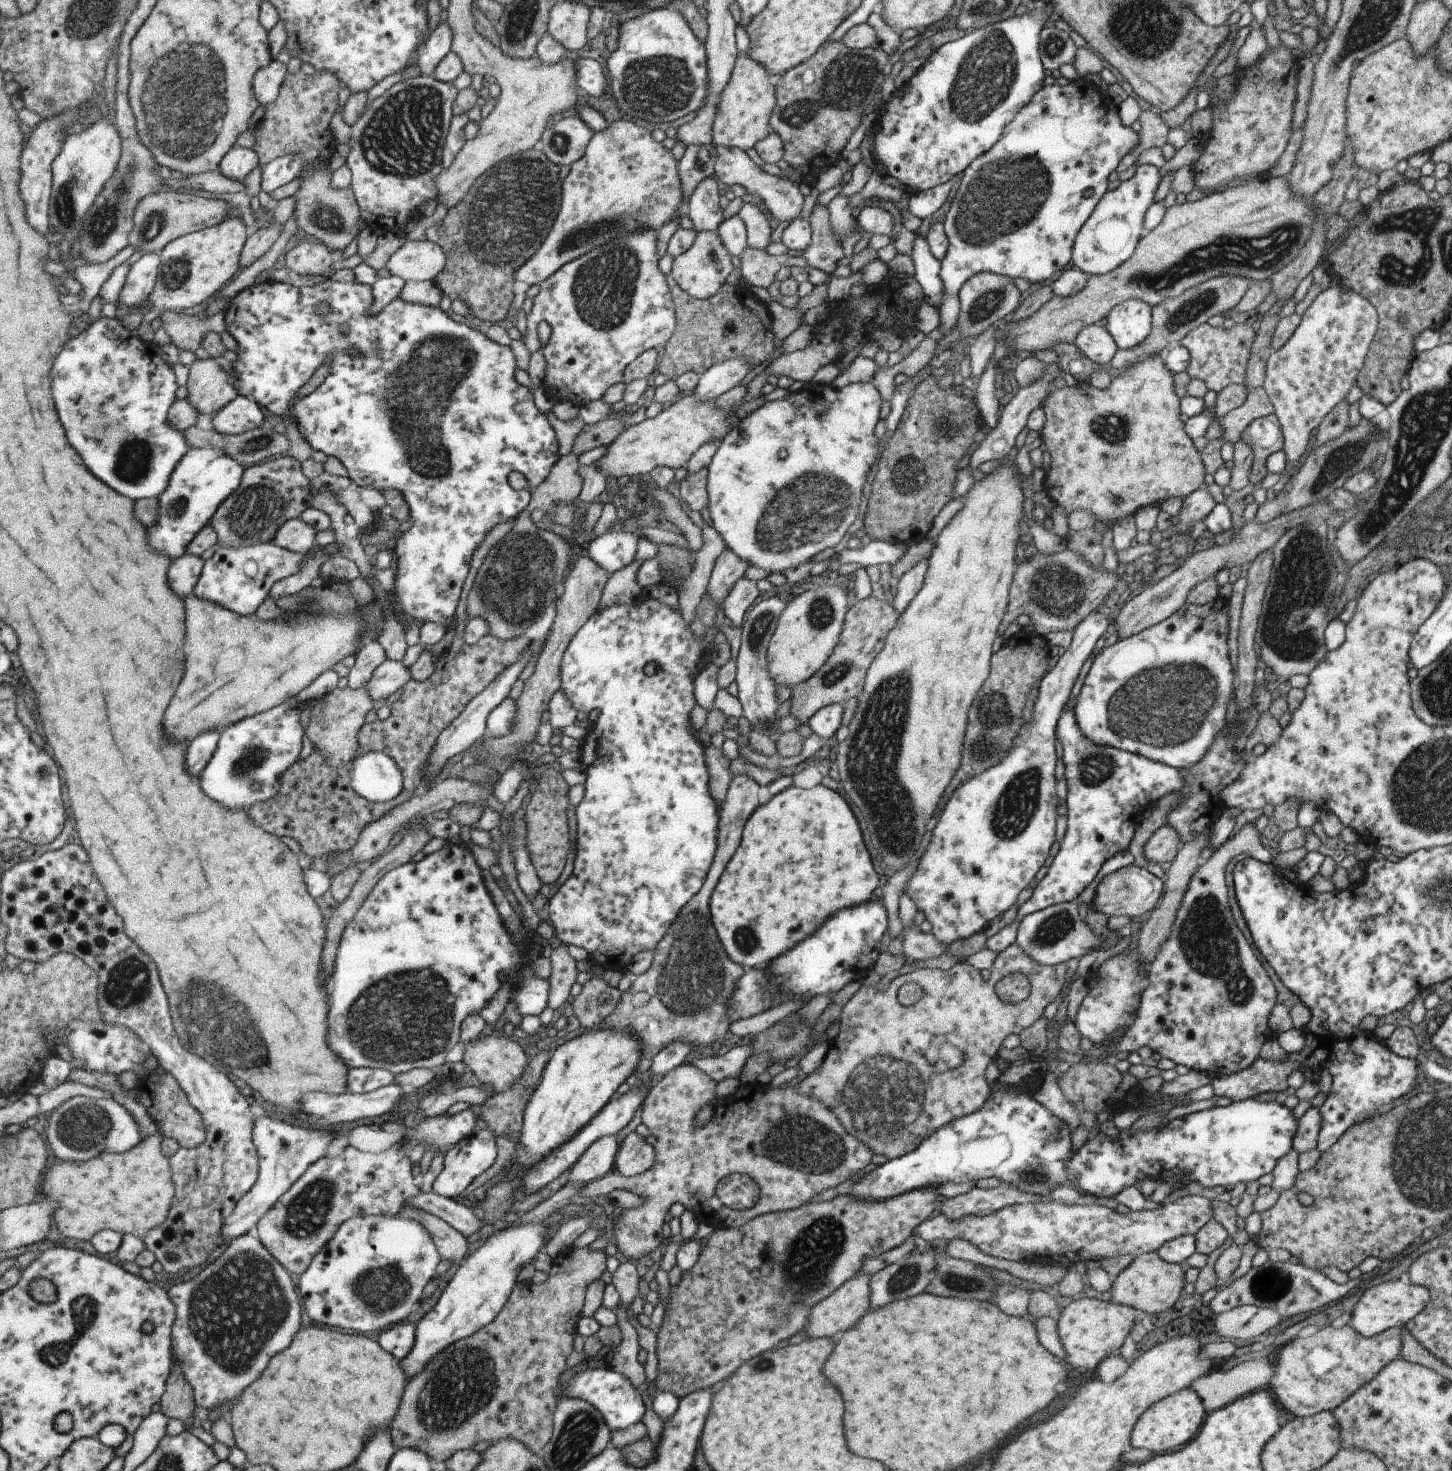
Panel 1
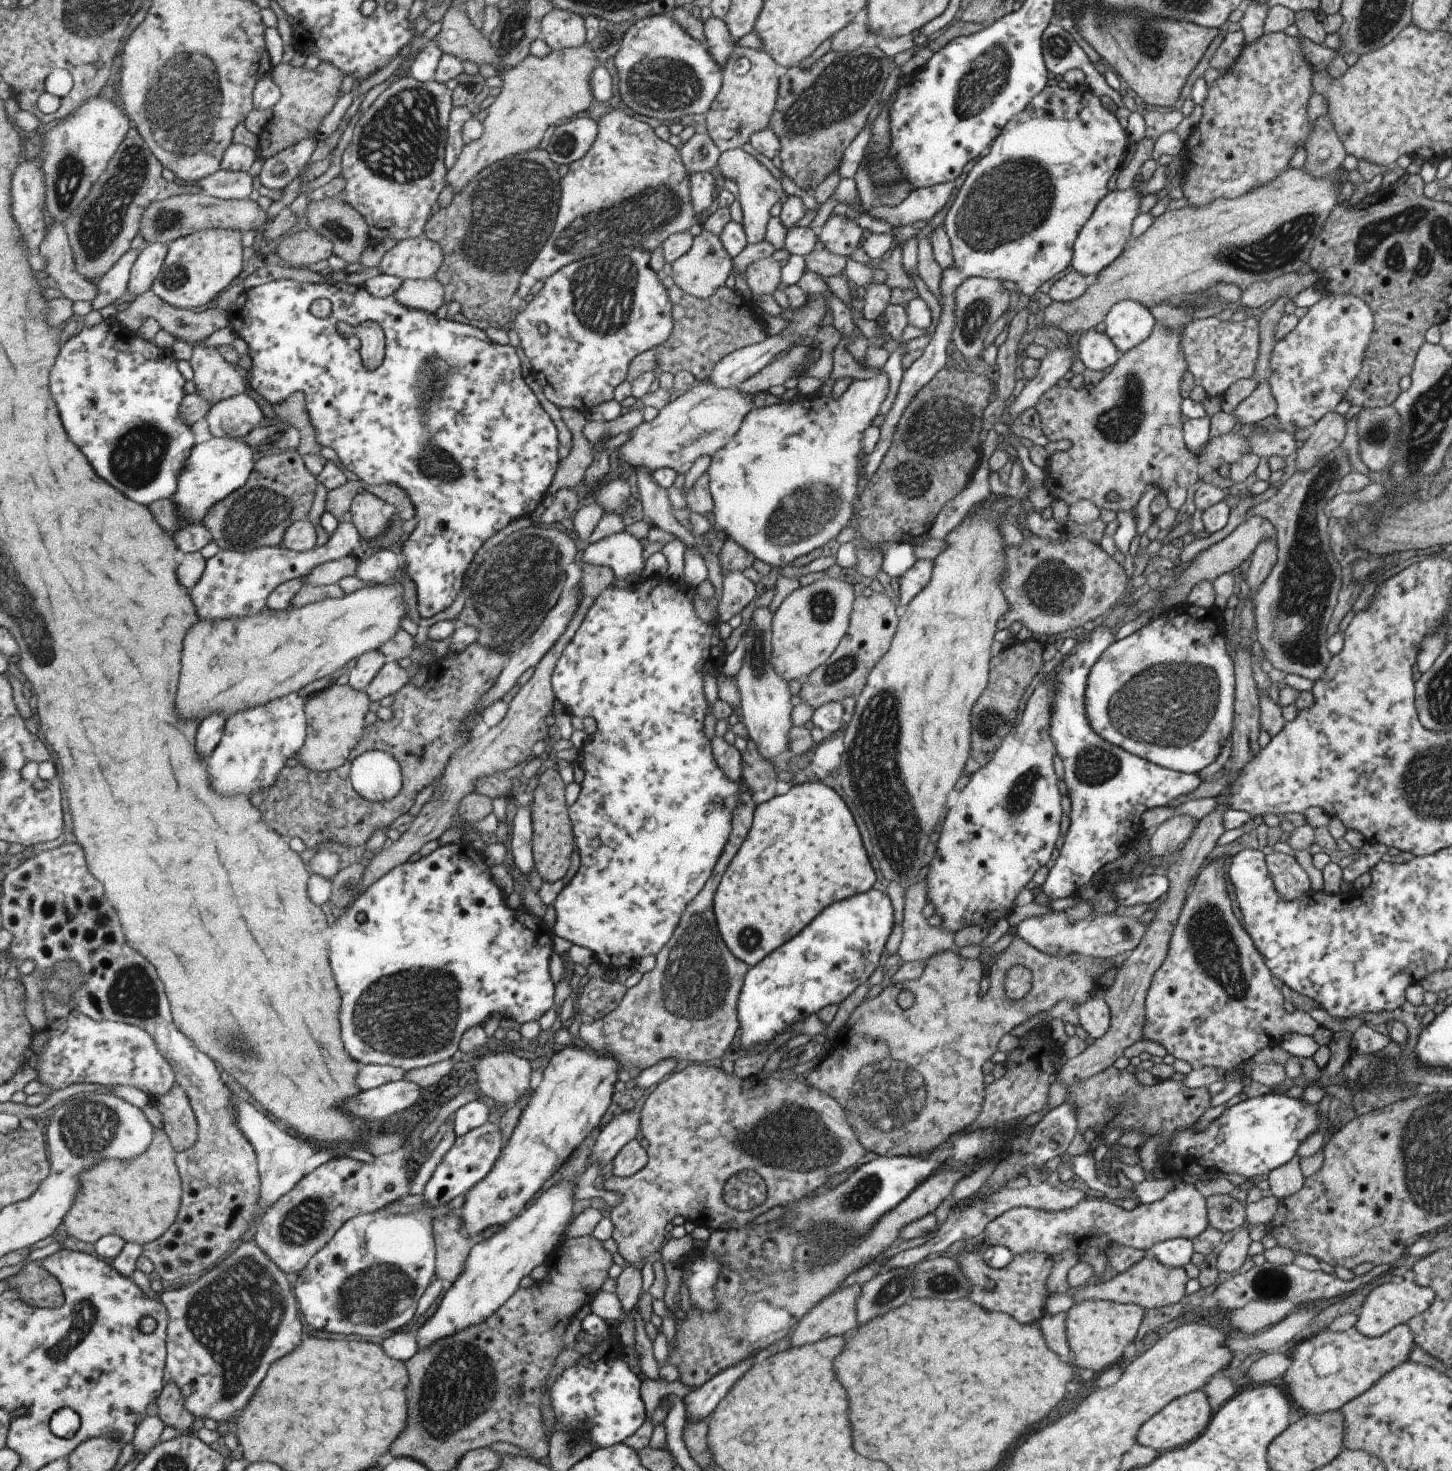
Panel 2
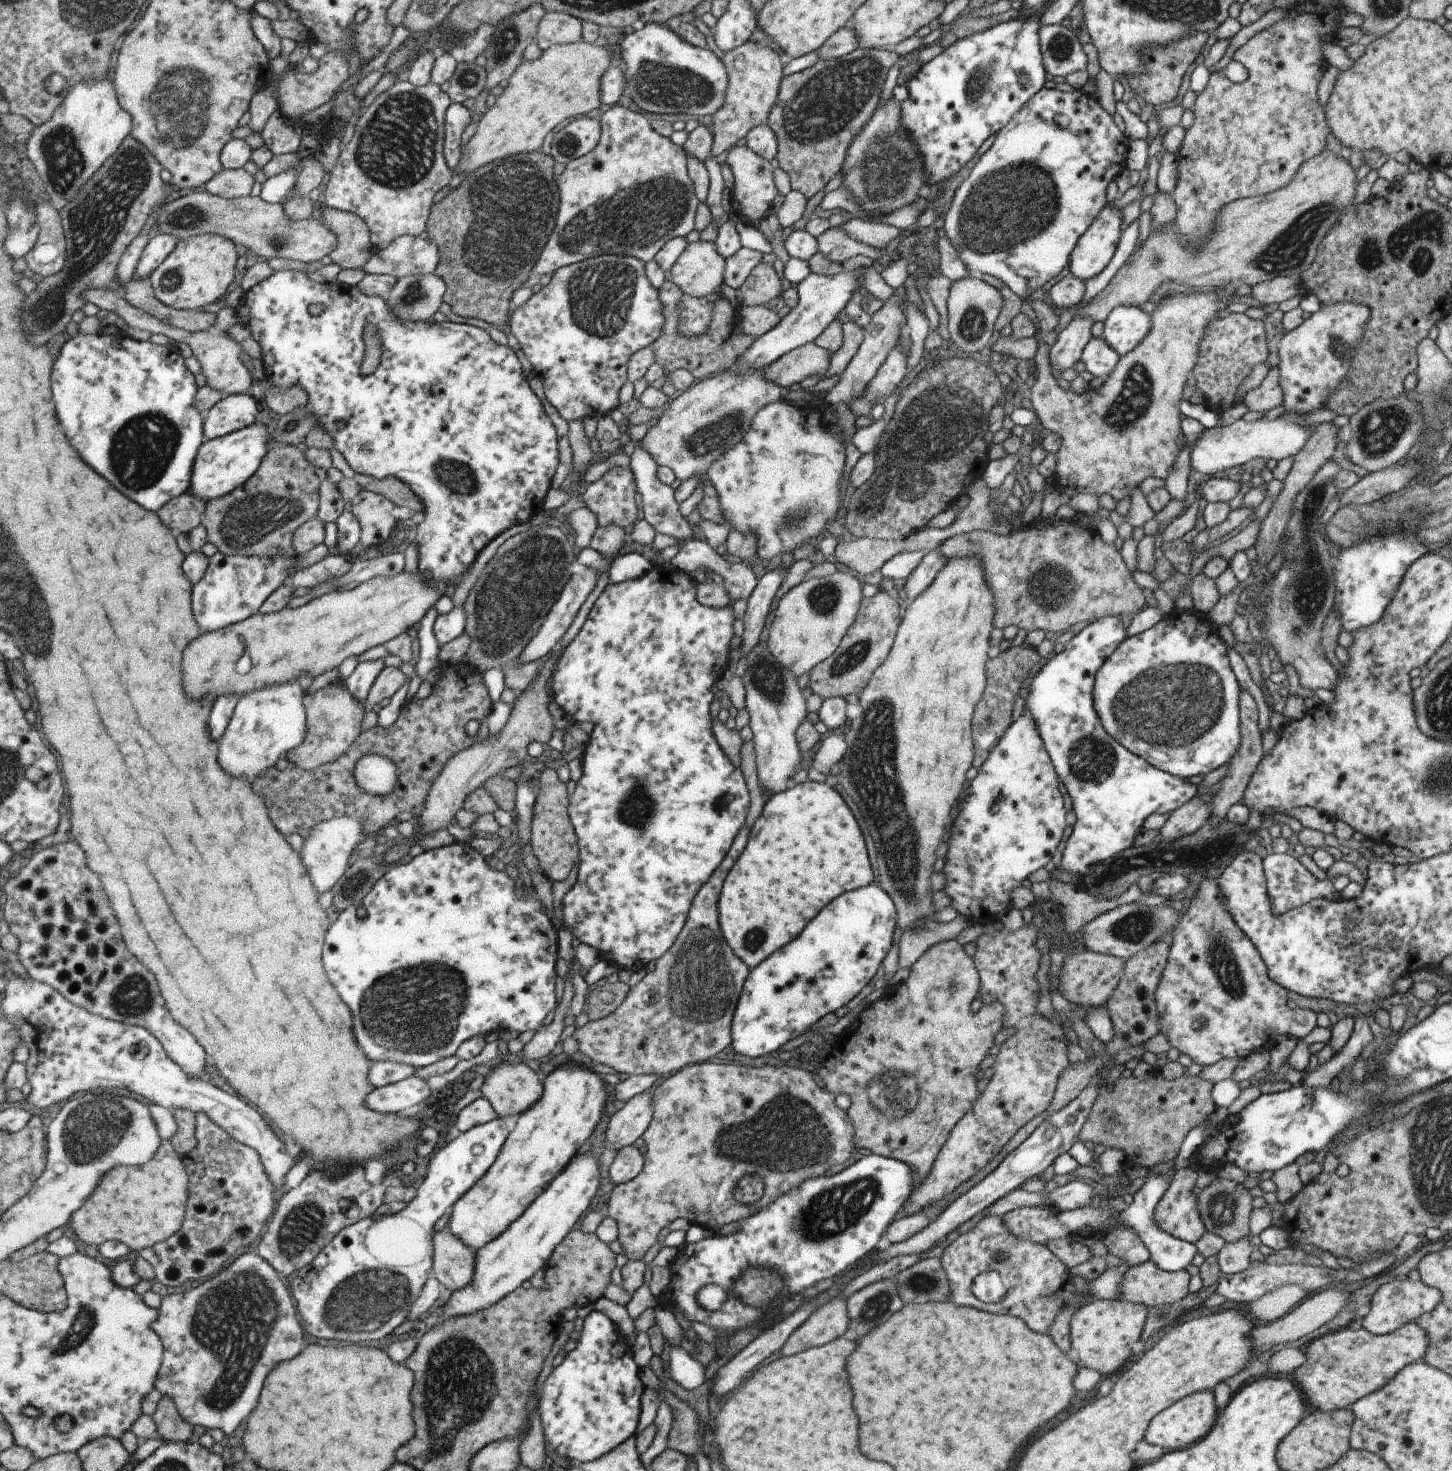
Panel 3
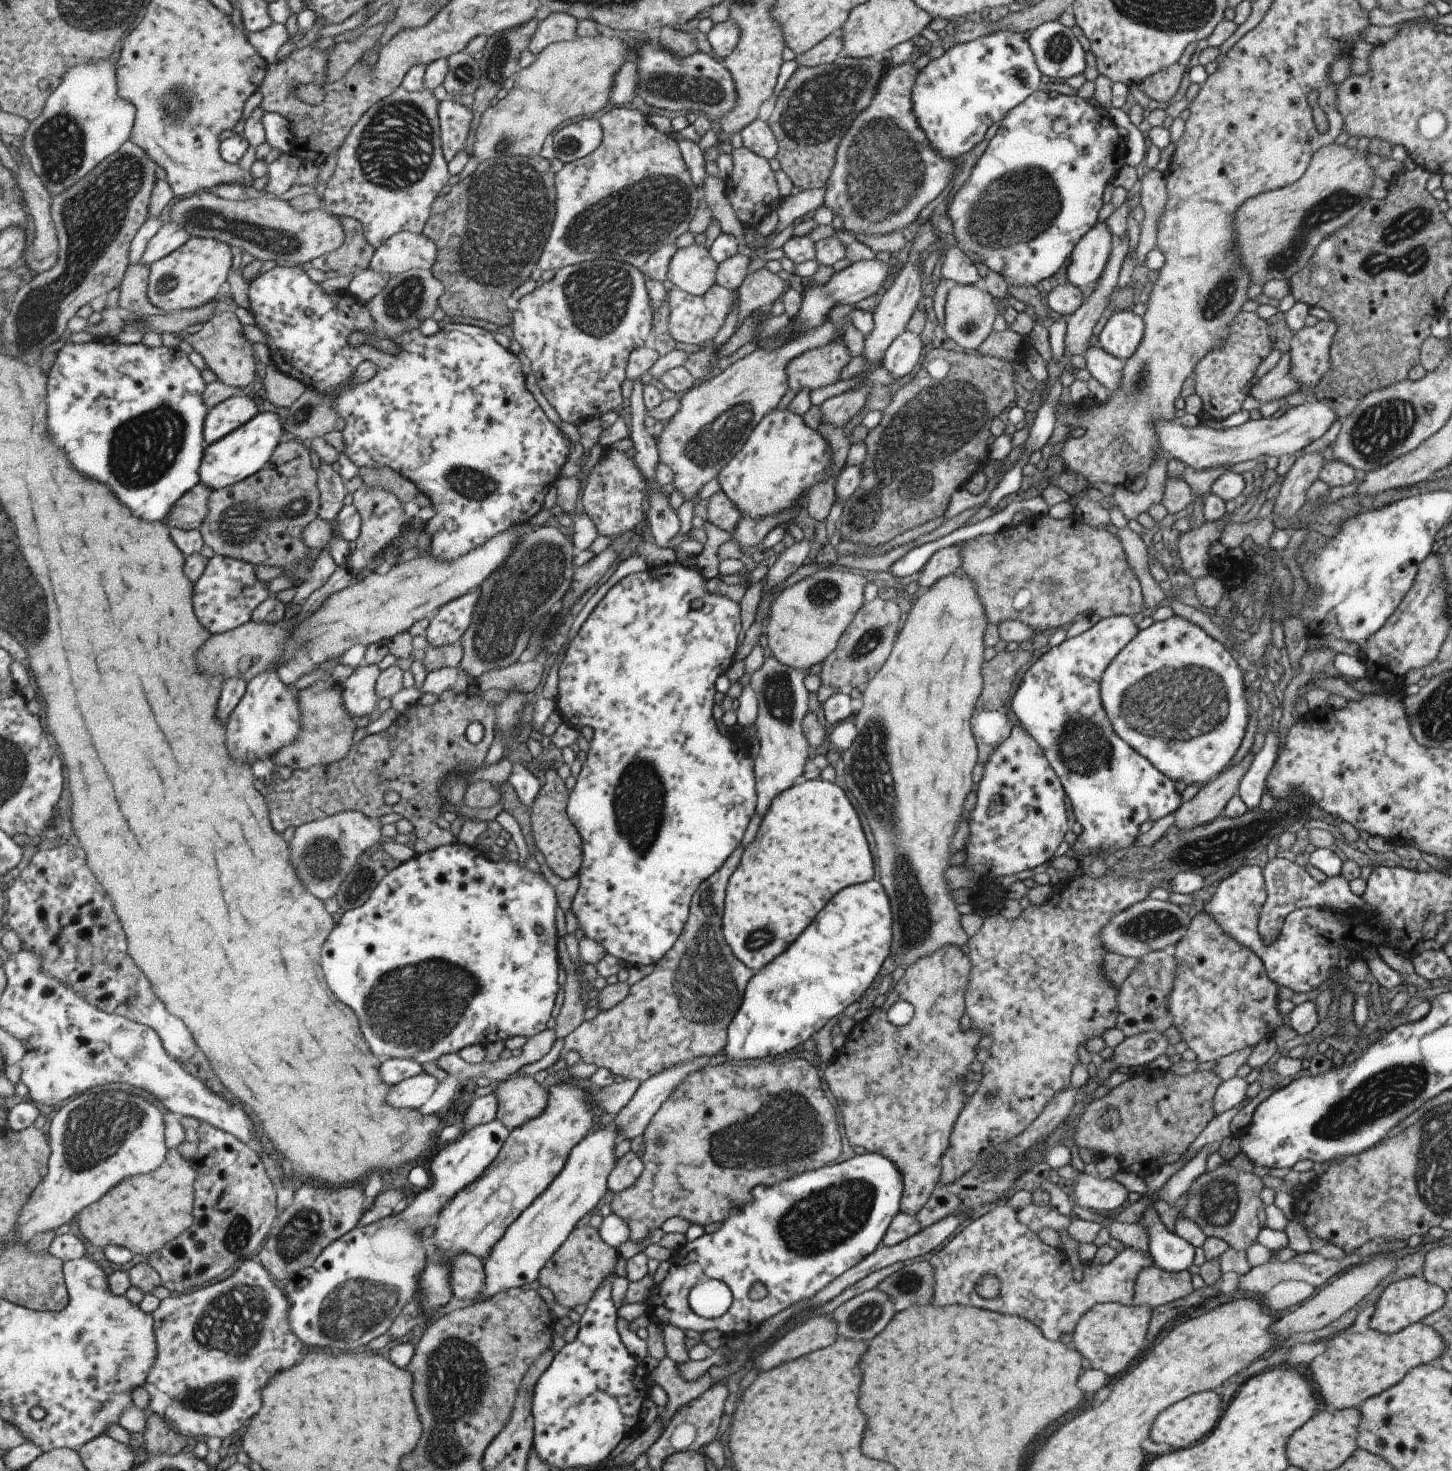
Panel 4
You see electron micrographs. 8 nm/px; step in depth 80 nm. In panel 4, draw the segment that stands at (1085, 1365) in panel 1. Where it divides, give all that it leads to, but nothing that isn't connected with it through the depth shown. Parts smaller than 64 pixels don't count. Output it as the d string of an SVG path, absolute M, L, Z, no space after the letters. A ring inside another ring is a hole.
M1112 1302L1094 1304L1081 1314L1070 1332L1073 1349L1081 1358L1087 1359L1091 1368L1102 1370L1109 1378L1121 1374L1131 1364L1131 1360L1144 1352L1149 1344L1145 1335L1150 1310L1147 1305Z

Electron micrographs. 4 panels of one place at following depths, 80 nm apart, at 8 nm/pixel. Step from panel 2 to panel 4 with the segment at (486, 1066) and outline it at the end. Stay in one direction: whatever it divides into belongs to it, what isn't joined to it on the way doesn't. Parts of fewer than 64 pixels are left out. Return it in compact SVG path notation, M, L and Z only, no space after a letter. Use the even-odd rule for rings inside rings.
M525 1074L501 1081L491 1094L498 1098L497 1120L511 1130L540 1115L547 1102L547 1091L543 1085Z

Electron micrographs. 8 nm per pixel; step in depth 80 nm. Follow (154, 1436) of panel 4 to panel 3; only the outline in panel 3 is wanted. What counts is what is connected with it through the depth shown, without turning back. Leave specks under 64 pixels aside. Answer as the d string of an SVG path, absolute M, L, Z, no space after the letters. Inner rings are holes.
M163 1395L157 1399L157 1409L153 1418L158 1426L157 1436L162 1436L167 1441L189 1441L195 1439L193 1426L183 1418L180 1408L174 1403L174 1398Z

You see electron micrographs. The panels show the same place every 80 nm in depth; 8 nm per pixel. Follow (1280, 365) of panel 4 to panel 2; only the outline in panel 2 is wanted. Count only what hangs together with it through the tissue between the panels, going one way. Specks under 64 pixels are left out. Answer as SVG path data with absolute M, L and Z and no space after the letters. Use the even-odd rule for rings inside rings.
M1265 380L1257 384L1253 392L1242 400L1232 412L1236 422L1241 424L1256 423L1274 414L1276 404L1271 396L1268 382Z

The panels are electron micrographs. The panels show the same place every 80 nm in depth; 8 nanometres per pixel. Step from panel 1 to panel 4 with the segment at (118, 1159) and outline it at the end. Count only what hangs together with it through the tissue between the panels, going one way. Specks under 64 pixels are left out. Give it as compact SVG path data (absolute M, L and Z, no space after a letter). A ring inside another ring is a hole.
M177 1148L169 1149L168 1158L156 1171L143 1176L133 1176L133 1180L125 1180L125 1184L113 1187L104 1197L84 1208L77 1216L79 1232L91 1244L101 1249L117 1245L132 1250L138 1259L147 1259L163 1250L195 1223L196 1176L193 1164L181 1156Z

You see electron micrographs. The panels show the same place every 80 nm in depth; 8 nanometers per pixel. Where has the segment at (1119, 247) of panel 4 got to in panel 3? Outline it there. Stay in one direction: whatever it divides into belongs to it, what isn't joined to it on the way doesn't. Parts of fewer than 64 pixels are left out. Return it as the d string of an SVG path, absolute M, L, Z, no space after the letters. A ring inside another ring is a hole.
M1073 319L1058 333L1056 341L1048 348L1048 365L1050 372L1057 372L1060 378L1065 368L1071 368L1077 360L1090 337L1093 324L1089 319Z

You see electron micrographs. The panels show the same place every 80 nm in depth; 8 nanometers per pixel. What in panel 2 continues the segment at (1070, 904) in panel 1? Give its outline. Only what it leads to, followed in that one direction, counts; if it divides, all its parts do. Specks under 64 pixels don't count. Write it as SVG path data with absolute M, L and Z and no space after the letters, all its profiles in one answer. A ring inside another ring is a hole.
M1053 910L1041 916L1027 917L1016 925L1016 935L1029 946L1044 955L1062 959L1067 956L1111 957L1126 950L1133 950L1140 941L1146 924L1137 922L1137 918L1117 917L1114 914L1103 915L1095 920L1079 919L1070 923L1064 910Z

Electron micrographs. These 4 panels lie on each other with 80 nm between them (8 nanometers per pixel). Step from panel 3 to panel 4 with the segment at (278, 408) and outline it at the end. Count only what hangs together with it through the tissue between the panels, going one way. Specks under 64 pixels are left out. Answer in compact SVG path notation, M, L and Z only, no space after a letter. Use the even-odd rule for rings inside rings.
M275 364L264 368L262 386L267 399L275 406L287 409L308 389L300 380L281 372Z

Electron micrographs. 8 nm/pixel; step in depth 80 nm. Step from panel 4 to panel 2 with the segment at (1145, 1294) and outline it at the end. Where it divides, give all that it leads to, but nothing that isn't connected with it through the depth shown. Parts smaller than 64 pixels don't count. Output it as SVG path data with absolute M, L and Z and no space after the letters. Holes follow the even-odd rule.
M1145 1254L1135 1264L1126 1268L1123 1272L1117 1273L1109 1280L1105 1280L1105 1282L1099 1282L1097 1280L1093 1286L1086 1286L1082 1290L1076 1292L1072 1297L1072 1303L1074 1305L1083 1300L1101 1299L1116 1303L1131 1303L1143 1310L1151 1310L1179 1302L1179 1300L1183 1298L1183 1295L1185 1295L1185 1282L1187 1282L1187 1280L1183 1267L1166 1267L1165 1265L1161 1265L1160 1262L1155 1260L1151 1255ZM1066 1312L1056 1313L1054 1315L1043 1313L1038 1320L1040 1332L1045 1340L1045 1346L1059 1356L1059 1360L1071 1362L1072 1354L1066 1343L1064 1320Z

